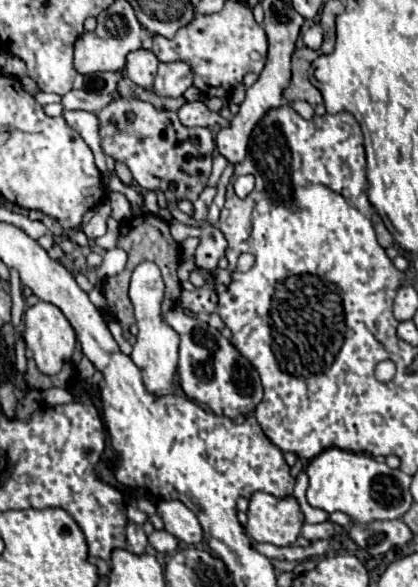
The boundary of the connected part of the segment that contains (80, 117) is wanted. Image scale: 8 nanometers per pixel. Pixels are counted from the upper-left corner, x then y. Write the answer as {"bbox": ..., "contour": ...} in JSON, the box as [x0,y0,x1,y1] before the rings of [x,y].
{"bbox":[63,111,110,192],"contour":[[[63,111],[63,117],[83,137],[83,141],[91,147],[95,164],[102,174],[105,188],[110,192],[107,177],[105,177],[107,175],[106,156],[101,149],[101,141],[99,141],[99,119],[95,117],[95,113],[87,113],[87,111]]]}

